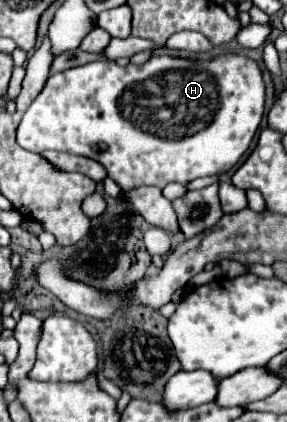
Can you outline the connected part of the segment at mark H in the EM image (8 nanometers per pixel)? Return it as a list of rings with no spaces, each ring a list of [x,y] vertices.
[[[224,54],[212,60],[196,62],[196,60],[186,60],[186,58],[170,58],[170,56],[152,56],[148,62],[142,66],[128,64],[126,68],[120,68],[116,62],[90,62],[78,68],[70,68],[66,72],[52,74],[44,86],[44,90],[38,94],[38,98],[30,104],[26,114],[22,116],[22,122],[18,126],[18,144],[30,152],[46,152],[46,150],[60,150],[60,152],[70,152],[70,154],[80,154],[80,156],[90,156],[92,160],[98,160],[106,170],[112,180],[120,184],[122,190],[126,188],[138,188],[138,184],[150,184],[164,188],[170,182],[192,182],[194,178],[200,176],[216,176],[222,172],[228,172],[248,150],[260,120],[264,114],[264,82],[260,68],[254,60],[238,54]]]

